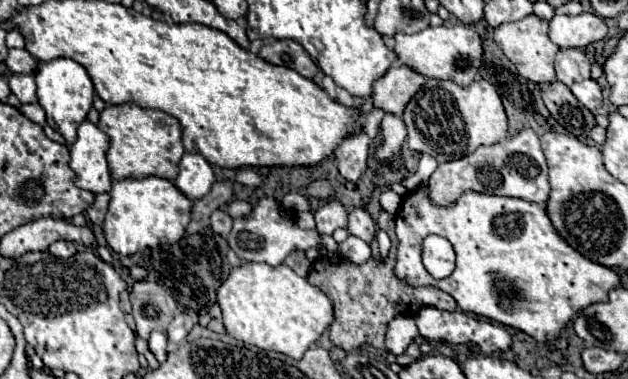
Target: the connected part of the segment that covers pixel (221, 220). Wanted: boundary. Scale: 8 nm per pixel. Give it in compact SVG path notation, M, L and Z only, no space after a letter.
M214 211L212 217L210 217L210 221L212 221L212 231L214 231L214 233L218 233L218 235L222 235L222 237L228 237L228 233L230 233L230 229L232 229L232 219L230 219L228 213L224 213L224 211Z

